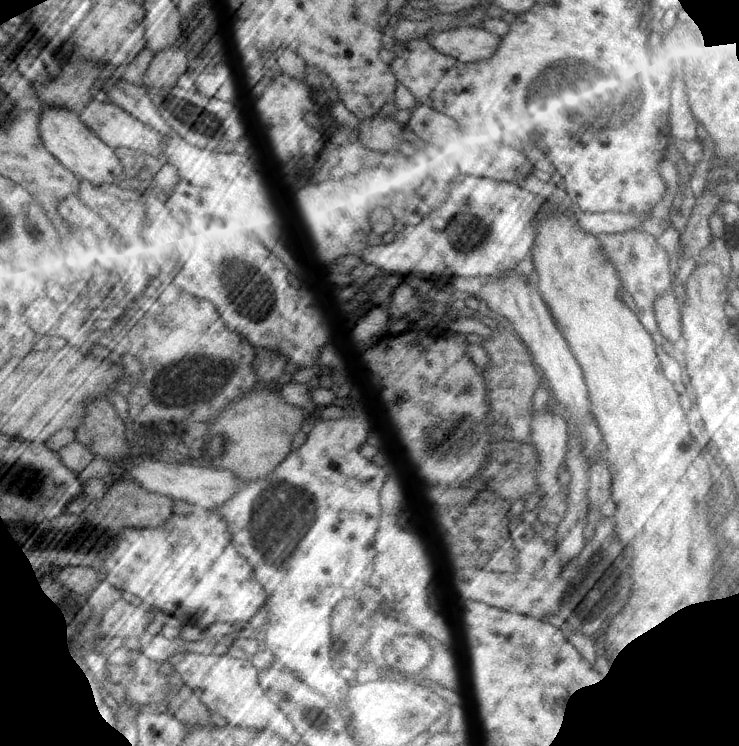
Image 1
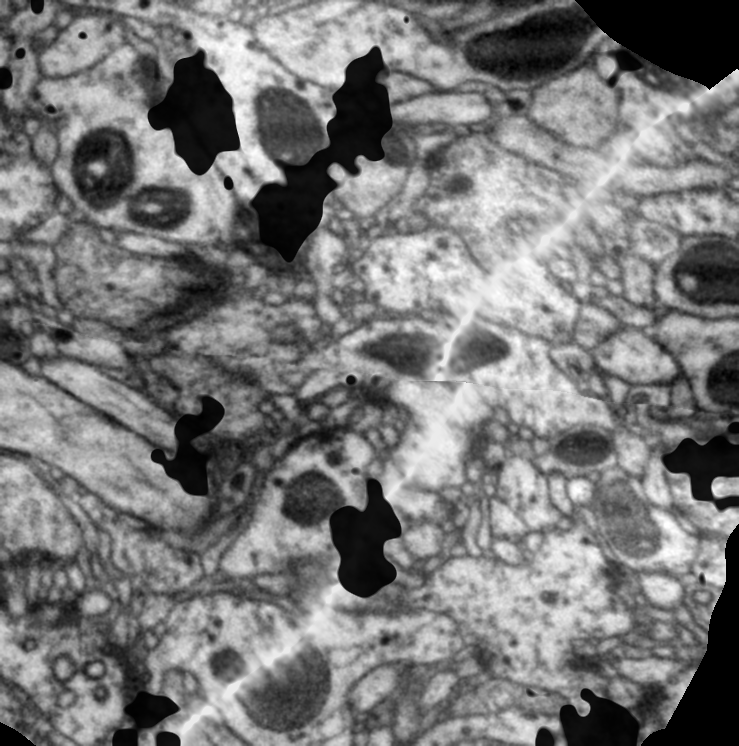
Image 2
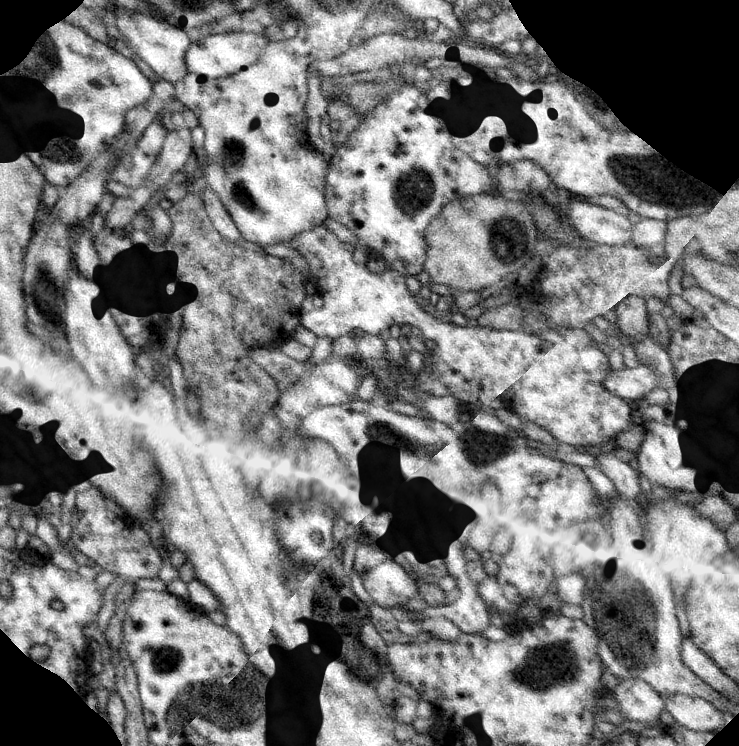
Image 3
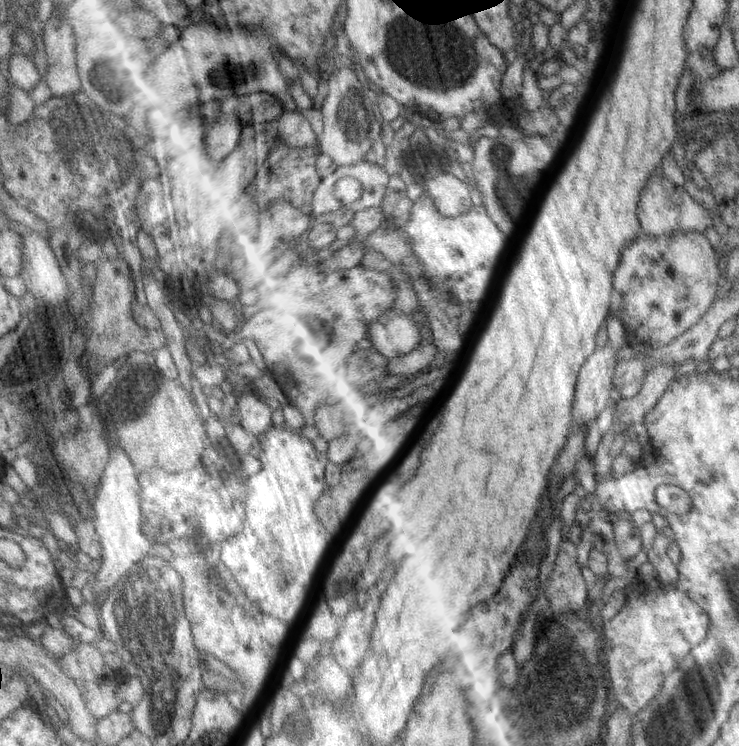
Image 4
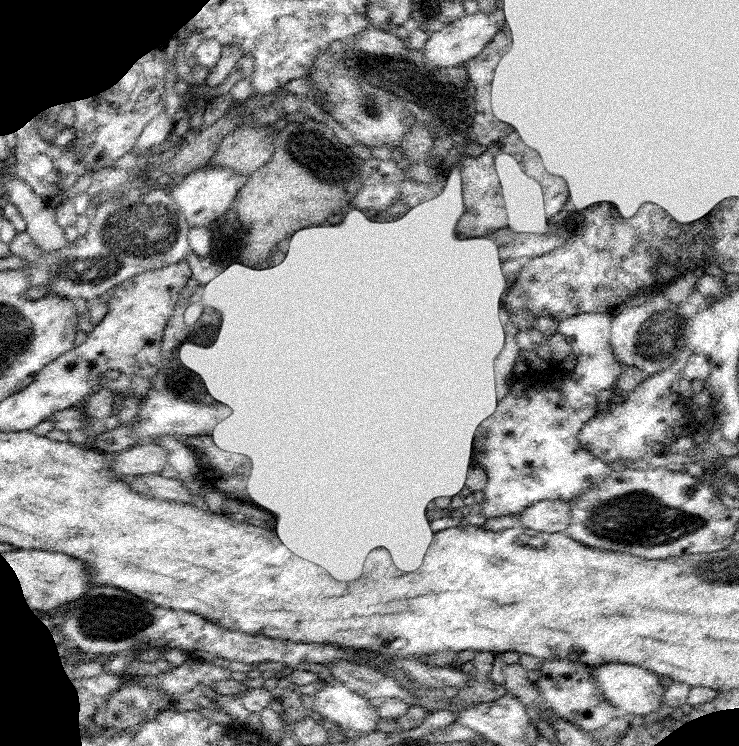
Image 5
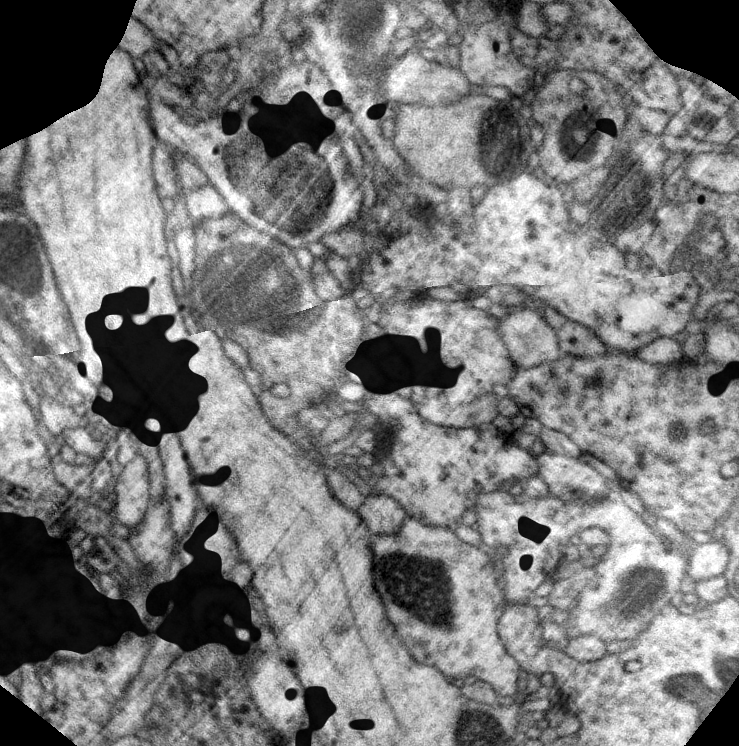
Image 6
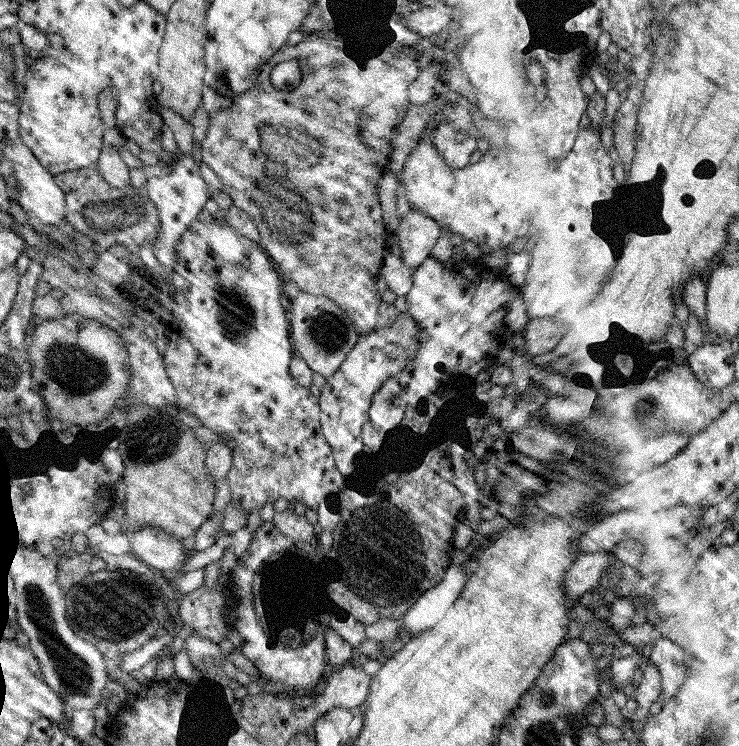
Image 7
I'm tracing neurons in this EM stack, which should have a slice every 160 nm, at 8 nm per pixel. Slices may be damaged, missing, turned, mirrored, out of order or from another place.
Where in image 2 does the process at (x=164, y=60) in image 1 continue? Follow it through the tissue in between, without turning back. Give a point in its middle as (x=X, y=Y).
(x=634, y=451)

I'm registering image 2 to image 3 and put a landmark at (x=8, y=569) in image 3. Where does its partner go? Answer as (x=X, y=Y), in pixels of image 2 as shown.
(x=51, y=613)

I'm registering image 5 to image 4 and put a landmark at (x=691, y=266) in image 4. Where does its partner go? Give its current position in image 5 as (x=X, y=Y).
(x=602, y=717)

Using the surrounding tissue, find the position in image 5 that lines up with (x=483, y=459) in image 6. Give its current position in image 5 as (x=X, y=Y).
(x=548, y=403)

